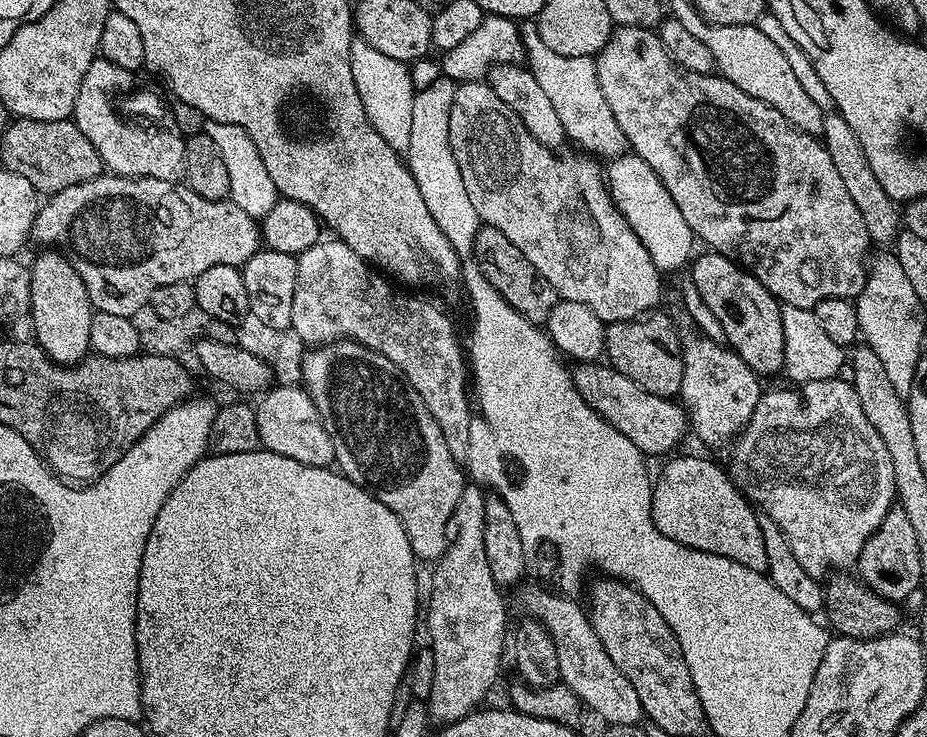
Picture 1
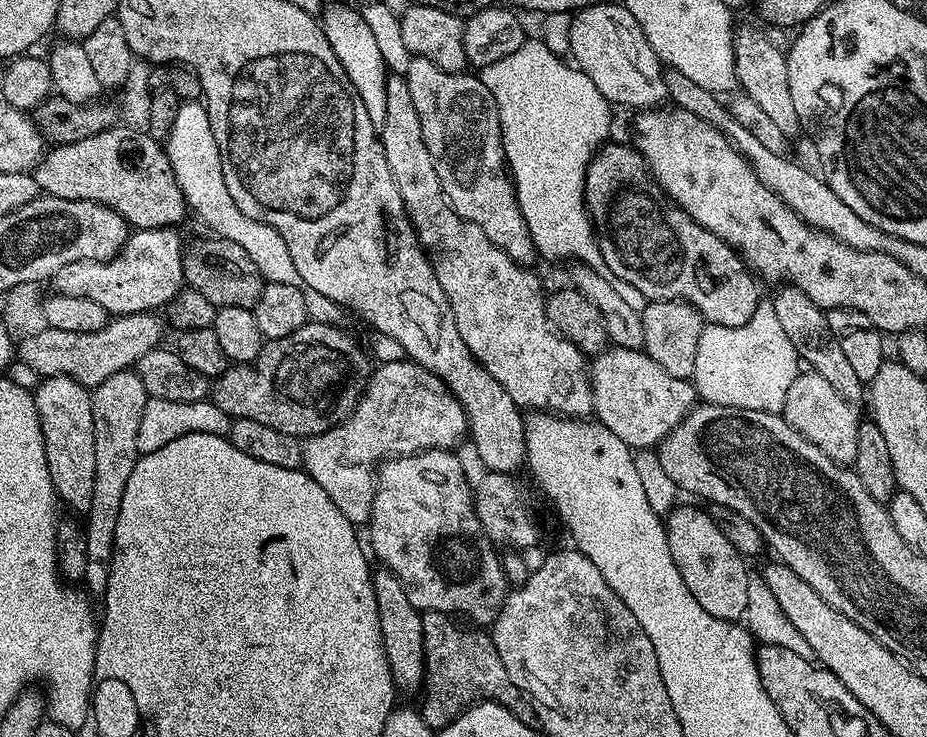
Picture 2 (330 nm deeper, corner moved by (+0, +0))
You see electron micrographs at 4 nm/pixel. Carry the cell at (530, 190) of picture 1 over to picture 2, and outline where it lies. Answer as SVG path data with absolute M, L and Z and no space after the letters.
M422 56L411 57L406 79L414 98L414 110L418 110L418 122L422 122L422 138L426 142L426 150L430 150L434 170L438 170L440 189L448 197L452 209L462 218L474 222L474 226L478 226L478 230L482 230L482 234L486 234L486 238L490 238L490 242L494 242L494 246L501 248L511 260L528 266L533 263L532 256L535 257L537 251L526 226L517 185L512 183L506 167L498 106L479 75L468 75L464 72L443 72Z

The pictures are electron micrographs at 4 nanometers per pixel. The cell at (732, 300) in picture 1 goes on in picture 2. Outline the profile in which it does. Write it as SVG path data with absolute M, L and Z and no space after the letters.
M605 142L596 149L592 156L591 162L584 175L584 195L582 197L583 207L586 209L589 220L592 221L592 231L596 234L596 245L602 254L602 258L606 262L608 272L614 274L618 278L622 278L626 282L630 282L630 286L634 286L634 290L642 293L648 301L653 300L685 300L688 304L695 306L699 310L701 316L709 324L717 324L718 326L742 326L746 322L750 322L750 318L754 314L754 310L758 306L758 302L762 299L762 292L756 289L758 283L757 277L753 275L747 264L744 263L741 255L736 249L730 247L722 238L718 238L710 230L706 230L694 218L690 217L676 204L672 202L664 202L666 204L655 204L652 200L665 199L664 191L661 190L656 179L648 171L644 155L636 151L631 143L612 144L613 142Z

